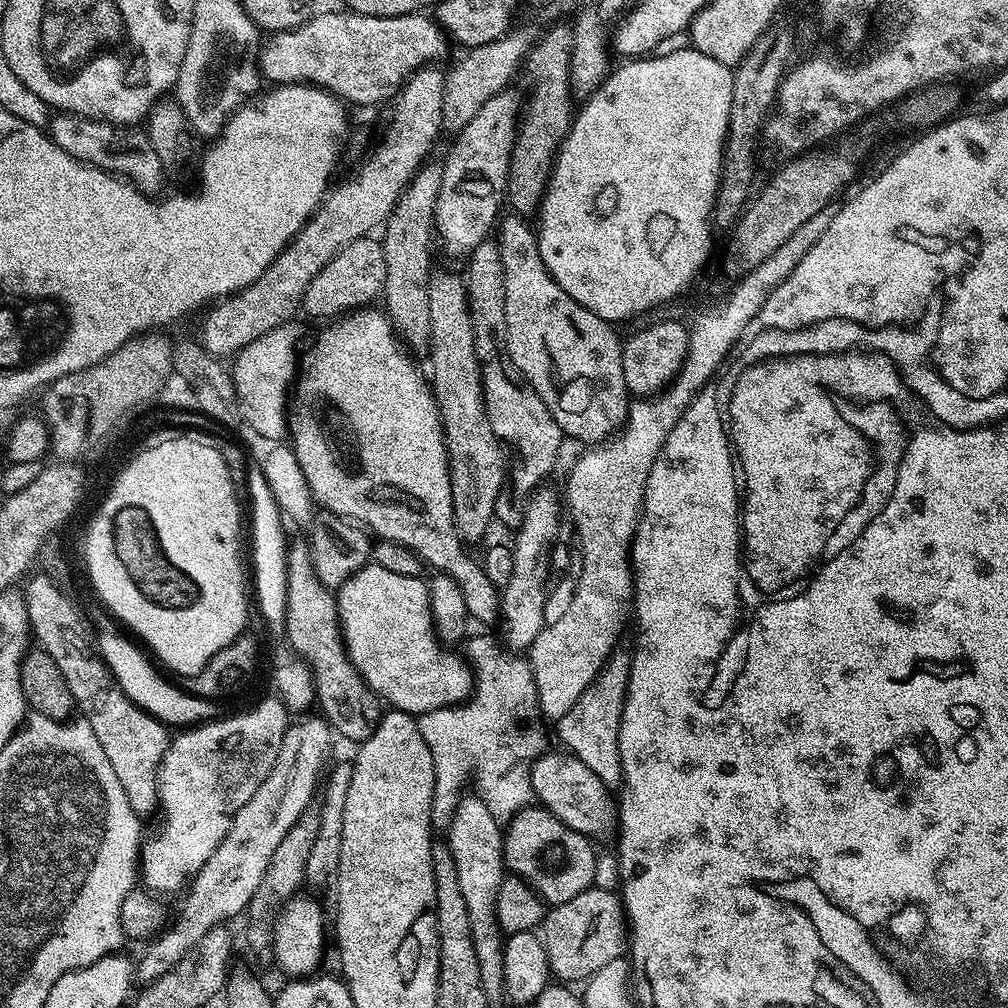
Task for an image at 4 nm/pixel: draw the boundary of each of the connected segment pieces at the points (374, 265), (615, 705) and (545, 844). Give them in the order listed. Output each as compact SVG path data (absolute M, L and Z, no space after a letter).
M365 238L347 244L322 270L314 277L314 282L306 286L302 301L303 311L312 316L328 316L339 318L357 308L362 308L373 303L372 300L381 295L386 282L386 258L384 245L379 239Z
M613 651L612 655L608 657L608 661L600 667L600 672L592 680L592 684L586 686L586 690L576 699L572 709L558 722L560 740L565 744L563 747L575 759L582 761L586 766L590 766L590 770L594 774L598 774L600 781L609 790L615 789L622 779L622 762L618 754L618 730L620 729L620 719L624 713L624 700L628 696L628 679L630 678L630 670L632 669L631 655L627 651L620 651Z
M529 806L516 813L507 821L503 829L504 863L507 871L514 876L521 876L535 892L539 892L545 905L570 902L570 898L582 894L582 890L593 887L596 879L596 861L598 852L592 849L593 841L578 830L570 830L553 812L543 806Z

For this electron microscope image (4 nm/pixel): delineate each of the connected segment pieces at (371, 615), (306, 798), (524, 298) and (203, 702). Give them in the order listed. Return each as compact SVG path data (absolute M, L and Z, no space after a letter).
M368 562L349 577L346 583L339 585L335 597L338 623L348 657L381 701L389 700L393 709L409 714L429 712L434 708L467 701L474 687L471 669L463 659L460 661L450 652L452 650L443 652L445 649L432 627L428 585L420 576L394 574L391 570L382 570L382 566Z
M312 714L301 715L285 727L282 746L270 774L266 774L262 786L254 790L250 802L246 802L246 806L234 814L230 830L226 830L226 836L222 842L218 842L214 854L210 854L196 875L191 877L186 888L188 897L172 929L169 932L161 931L143 945L144 953L140 961L137 959L134 964L134 980L137 985L149 984L154 982L154 978L166 974L166 970L173 968L196 945L202 934L223 925L228 922L224 920L239 912L240 915L247 913L250 898L254 898L254 890L258 890L258 882L262 882L262 874L266 874L266 866L270 866L274 850L278 850L282 838L286 838L290 826L298 822L304 809L313 803L312 795L316 792L316 783L320 780L328 747L334 741L334 733L323 715L308 715Z
M515 214L501 215L494 228L506 282L506 356L524 383L534 389L542 402L546 402L546 410L550 410L565 437L573 436L584 446L602 444L617 435L628 418L630 393L626 386L626 374L622 370L622 336L612 329L615 327L609 321L598 318L598 314L574 302L574 298L558 286L542 262L536 237L533 225L531 228L525 217Z
M100 616L96 620L96 628L94 624L95 633L96 630L98 632L96 633L97 651L111 670L117 687L120 687L136 705L162 724L172 728L191 727L219 717L220 712L217 708L219 705L215 701L196 696L183 687L180 689L160 676L148 662L149 657L145 651L118 634L114 628L115 623L109 617L106 618Z

